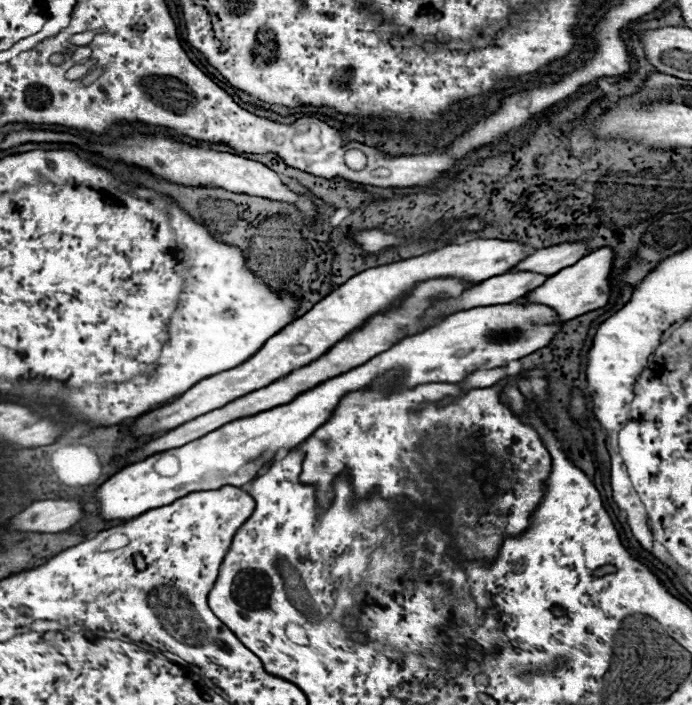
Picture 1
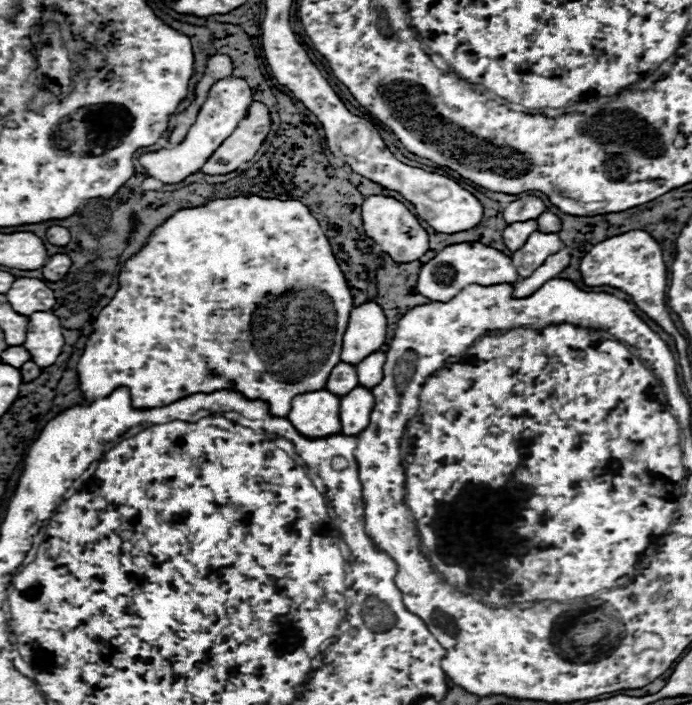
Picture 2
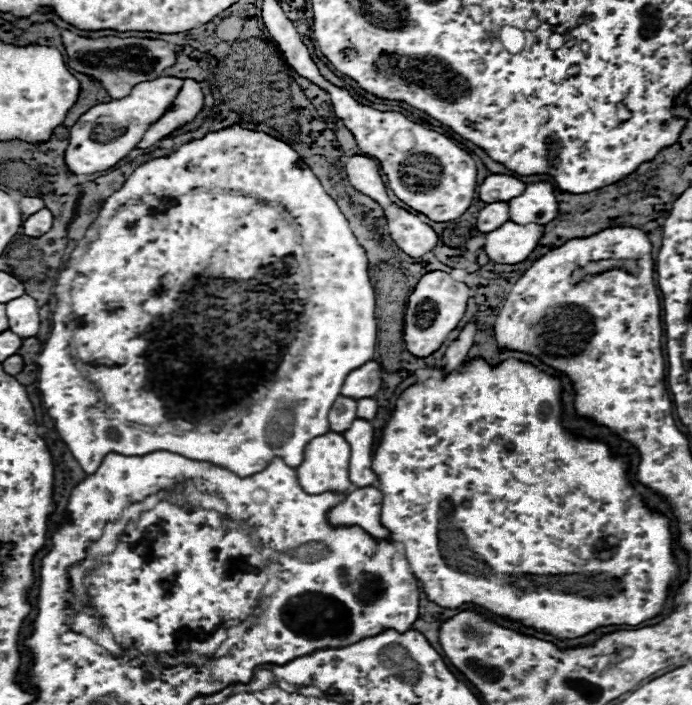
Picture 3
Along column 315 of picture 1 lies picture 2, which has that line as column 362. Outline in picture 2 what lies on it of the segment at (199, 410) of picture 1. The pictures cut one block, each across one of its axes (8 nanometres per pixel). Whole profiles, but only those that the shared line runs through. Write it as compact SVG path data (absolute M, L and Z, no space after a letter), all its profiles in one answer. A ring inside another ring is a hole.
M366 302L352 310L344 332L342 362L358 364L372 352L378 352L386 338L386 316L376 302Z

